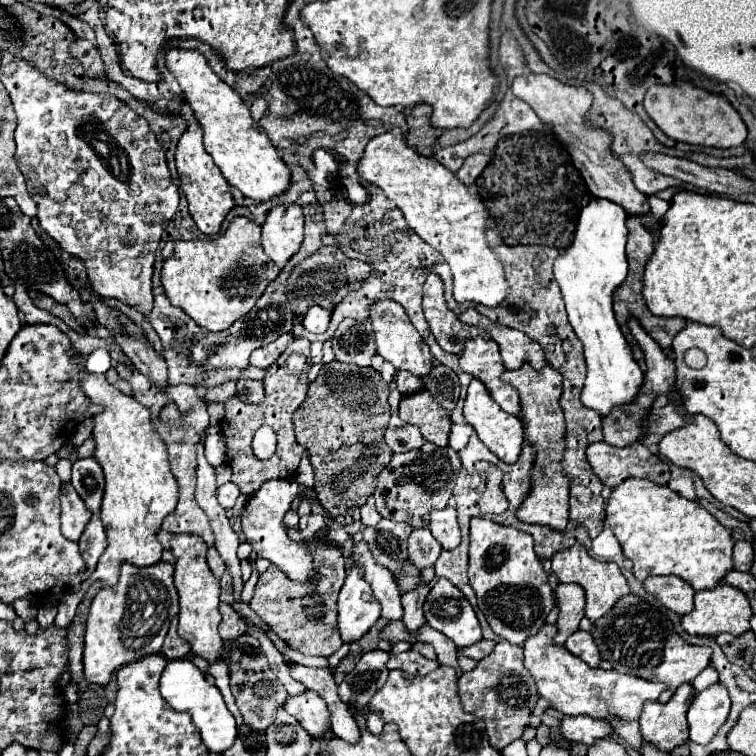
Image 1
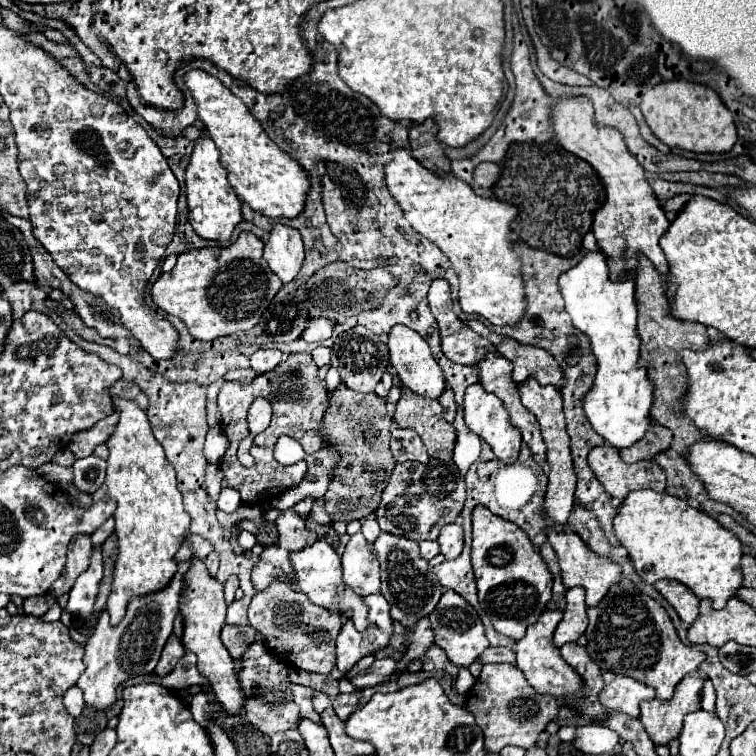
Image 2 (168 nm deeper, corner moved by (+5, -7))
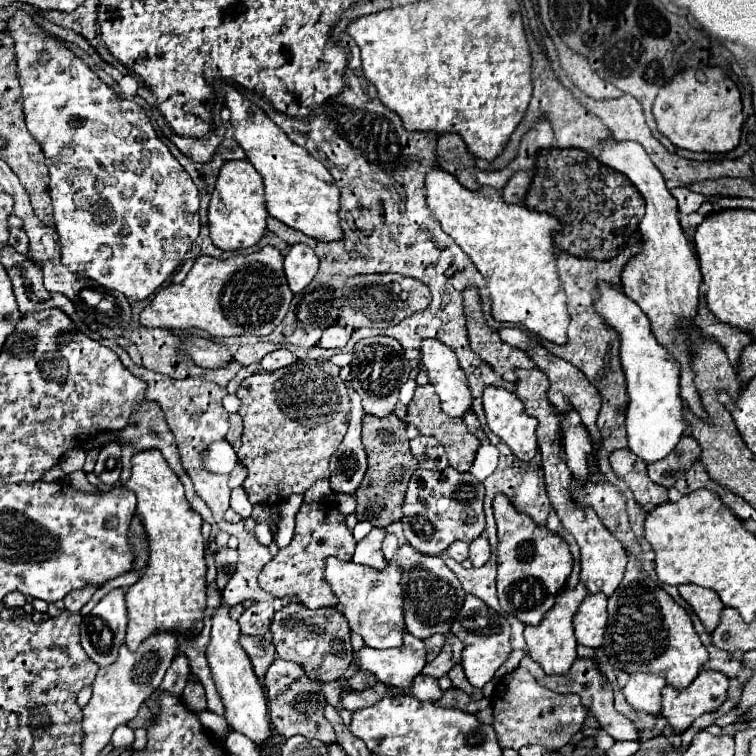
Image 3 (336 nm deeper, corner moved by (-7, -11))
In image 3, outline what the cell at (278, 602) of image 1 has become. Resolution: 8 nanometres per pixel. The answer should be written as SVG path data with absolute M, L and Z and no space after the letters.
M288 603L274 615L270 631L274 637L276 653L286 661L294 661L302 665L304 673L318 683L340 679L354 659L348 621L336 609L314 609L312 611L312 609L300 607L300 603Z

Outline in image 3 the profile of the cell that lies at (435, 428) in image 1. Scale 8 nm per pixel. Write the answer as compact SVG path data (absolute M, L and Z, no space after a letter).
M430 383L424 385L424 387L420 387L420 385L416 387L414 399L408 403L408 419L406 421L408 421L408 425L414 425L422 435L432 435L444 445L450 467L454 467L460 473L466 473L472 467L476 451L480 447L480 441L478 441L476 435L472 435L466 429L466 423L462 419L452 419L442 411L440 399L438 399L438 395L436 395L436 391L434 391L434 387Z

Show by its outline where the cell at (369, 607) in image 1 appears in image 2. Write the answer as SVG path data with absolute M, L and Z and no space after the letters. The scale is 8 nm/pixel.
M368 595L364 597L364 603L368 605L370 625L364 631L358 631L348 617L336 639L336 667L342 675L346 675L362 657L382 649L392 635L392 617L386 599L382 595Z

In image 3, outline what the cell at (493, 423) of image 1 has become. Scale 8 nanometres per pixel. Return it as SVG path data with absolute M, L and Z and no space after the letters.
M486 387L484 411L490 431L498 435L518 459L532 461L538 451L536 419L526 415L522 401L504 387Z

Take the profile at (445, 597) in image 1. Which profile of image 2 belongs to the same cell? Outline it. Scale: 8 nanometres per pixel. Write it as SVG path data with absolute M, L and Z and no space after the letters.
M446 591L440 597L436 611L430 613L430 625L434 631L434 639L436 639L434 643L446 651L448 659L454 665L468 667L488 647L488 639L484 635L484 627L482 627L478 613L468 603L464 603L464 599L460 599L460 595L456 595L454 591Z

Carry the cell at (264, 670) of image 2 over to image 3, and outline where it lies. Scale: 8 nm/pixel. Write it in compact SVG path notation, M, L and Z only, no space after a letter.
M276 657L272 667L266 671L264 689L266 689L266 697L268 697L268 707L270 707L270 721L272 721L276 733L280 733L284 737L304 735L310 739L318 739L326 745L336 743L336 733L334 733L332 725L328 723L328 719L324 717L326 699L322 695L322 685L308 679L300 665L288 663L288 661Z

